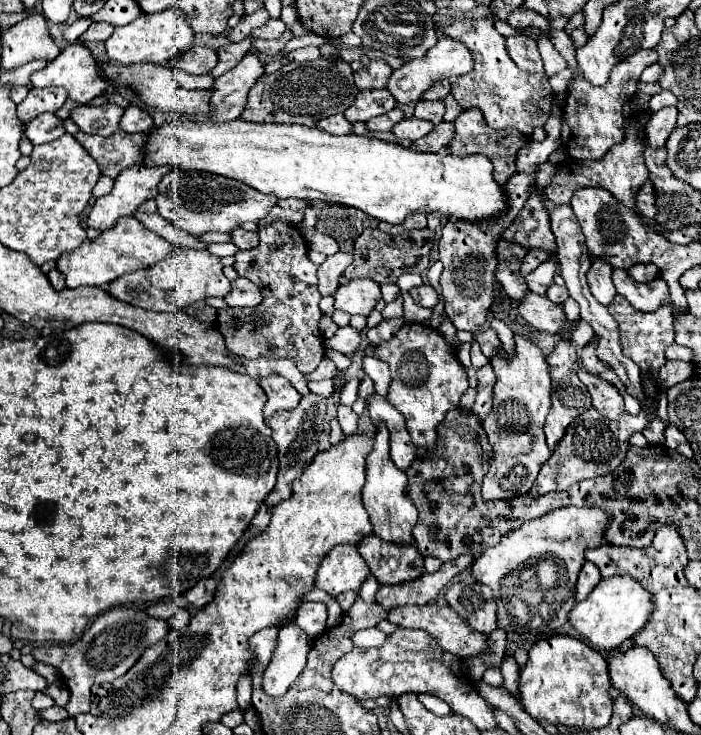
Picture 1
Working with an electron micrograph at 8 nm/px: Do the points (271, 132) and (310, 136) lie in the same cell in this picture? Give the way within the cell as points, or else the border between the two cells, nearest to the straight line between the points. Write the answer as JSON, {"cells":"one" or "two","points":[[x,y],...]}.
{"cells":"one","points":[[289,132]]}

